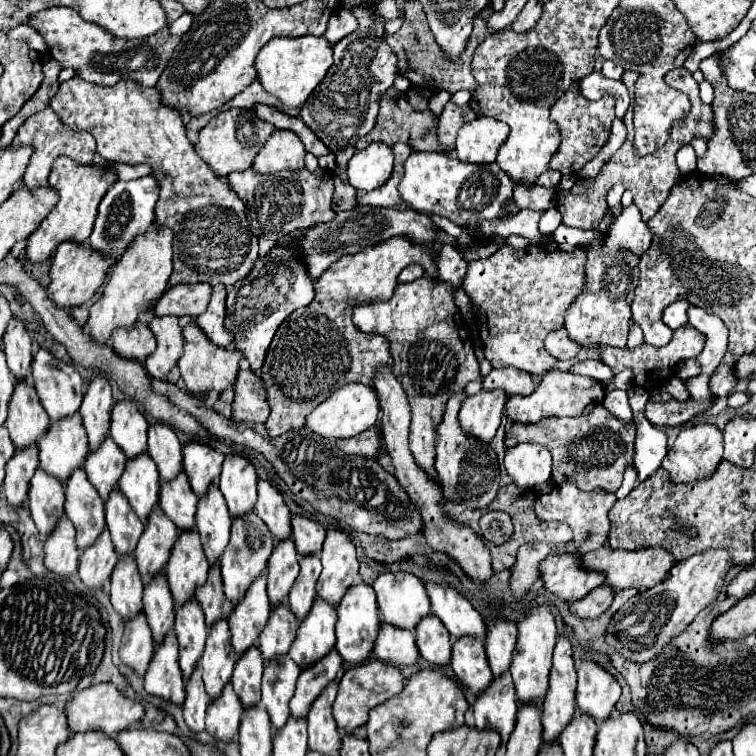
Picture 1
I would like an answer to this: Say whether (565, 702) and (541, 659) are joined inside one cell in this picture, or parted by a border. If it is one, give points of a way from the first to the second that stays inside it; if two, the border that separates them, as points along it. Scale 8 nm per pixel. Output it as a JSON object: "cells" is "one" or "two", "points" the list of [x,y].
{"cells":"two","points":[[540,707],[544,702],[544,697],[546,697],[546,693],[548,693],[549,674],[553,661],[554,647],[556,646],[558,637]]}

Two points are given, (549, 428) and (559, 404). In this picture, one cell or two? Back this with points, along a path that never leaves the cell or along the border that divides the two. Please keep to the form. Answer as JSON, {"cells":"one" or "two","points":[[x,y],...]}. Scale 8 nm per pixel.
{"cells":"two","points":[[513,422],[534,424],[548,417],[583,417],[591,413],[594,407],[603,404]]}

